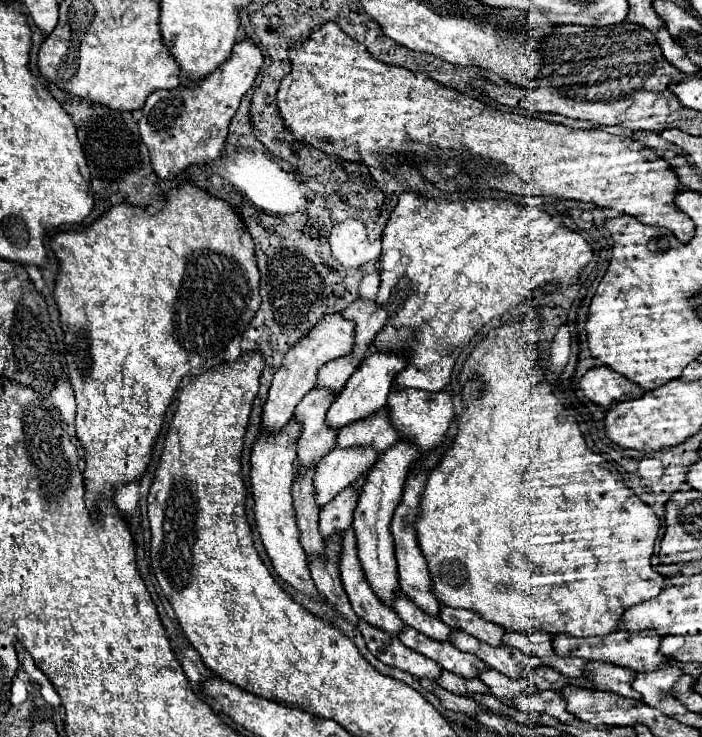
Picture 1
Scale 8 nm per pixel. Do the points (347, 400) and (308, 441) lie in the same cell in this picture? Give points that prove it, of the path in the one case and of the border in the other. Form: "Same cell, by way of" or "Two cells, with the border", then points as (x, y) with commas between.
Two cells, with the border (335, 394), (335, 401), (330, 405), (329, 411), (326, 413), (326, 425), (334, 430), (337, 430)

